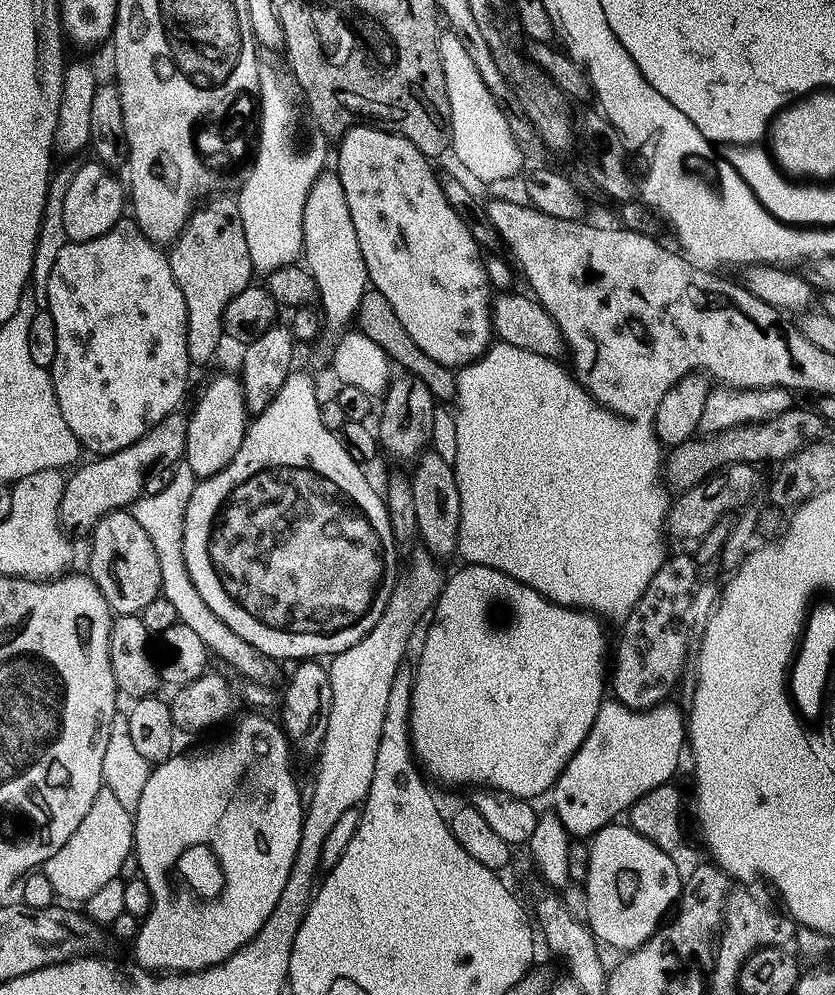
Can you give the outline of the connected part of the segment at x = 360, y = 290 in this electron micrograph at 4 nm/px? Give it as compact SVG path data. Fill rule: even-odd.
M321 171L310 186L310 194L306 194L306 206L302 210L302 238L302 260L316 283L323 327L347 329L353 323L370 285L362 246L358 246L358 234L354 234L354 222L350 219L350 206L346 206L346 190L342 190L342 182L335 171Z

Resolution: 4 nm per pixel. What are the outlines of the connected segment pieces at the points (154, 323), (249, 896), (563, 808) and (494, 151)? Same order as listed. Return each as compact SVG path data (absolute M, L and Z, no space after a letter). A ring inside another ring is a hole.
M121 222L112 227L106 234L86 242L64 242L52 260L52 269L48 272L48 304L46 311L54 318L54 330L58 334L58 350L54 354L54 362L50 369L54 394L58 398L58 406L62 410L62 418L66 418L66 426L80 439L81 445L92 454L117 452L142 438L146 430L150 430L162 418L173 415L188 388L188 368L190 361L186 350L186 298L182 298L182 290L178 290L178 282L174 282L174 274L170 270L168 252L147 240L135 222Z
M249 711L249 716L244 716L232 728L228 740L220 740L217 744L209 746L205 752L192 752L189 756L179 756L173 754L167 760L161 760L148 773L148 781L146 786L142 786L142 798L138 798L138 806L134 809L134 860L140 863L140 872L144 875L144 880L148 883L148 892L152 895L152 909L148 913L143 914L142 923L139 925L135 939L131 941L132 956L136 959L136 964L148 974L183 974L186 972L200 972L203 968L209 968L215 964L221 964L226 958L230 958L230 954L234 954L242 946L249 944L258 934L258 930L262 930L262 926L266 922L266 918L270 918L270 914L278 906L278 898L282 898L282 886L286 886L286 878L290 878L290 870L294 866L294 858L298 854L298 842L300 841L300 831L302 830L302 822L304 821L304 809L299 804L299 794L301 785L296 782L296 776L292 773L292 756L288 753L290 741L285 734L281 725L275 719L267 720L267 715L261 714L259 711Z
M608 702L601 703L598 714L592 723L592 728L588 731L588 737L581 742L578 751L570 757L568 765L561 770L560 776L556 779L555 784L553 784L550 789L550 797L552 796L551 807L556 812L558 818L561 819L562 826L564 826L565 830L567 830L573 837L591 837L593 832L596 832L600 828L604 828L607 824L613 823L613 821L619 817L616 816L619 812L622 812L622 814L627 813L632 807L632 804L635 803L636 800L642 798L642 796L648 791L652 791L660 785L667 785L669 781L672 780L671 776L675 774L676 767L680 764L680 747L685 747L686 744L685 717L674 705L668 704L669 702L660 702L655 706L646 707L643 710L638 708L628 708L626 705L619 702L611 703L612 704L608 704Z
M451 30L439 37L440 61L446 78L447 101L450 102L449 145L460 161L478 178L494 184L523 171L523 156L514 138L506 113L498 107L462 42Z

